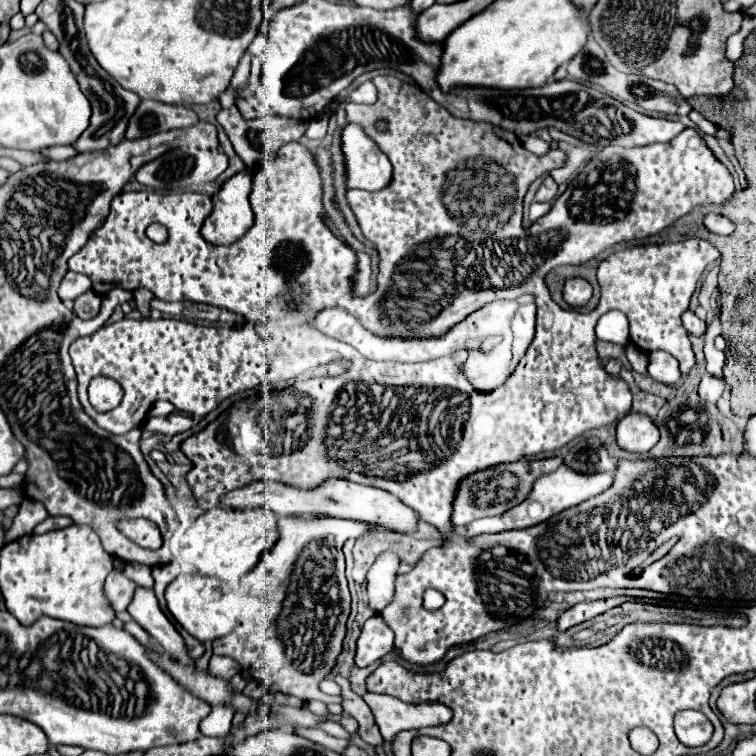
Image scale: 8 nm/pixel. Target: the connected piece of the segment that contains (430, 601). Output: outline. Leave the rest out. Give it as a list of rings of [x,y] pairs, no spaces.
[[[434,589],[426,590],[424,595],[425,596],[423,601],[423,606],[426,609],[437,610],[438,608],[442,607],[443,604],[445,603],[444,596],[440,592]]]

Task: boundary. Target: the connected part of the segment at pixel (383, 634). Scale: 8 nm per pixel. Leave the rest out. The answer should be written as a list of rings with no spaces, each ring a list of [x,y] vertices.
[[[380,614],[366,620],[362,626],[362,634],[358,638],[358,650],[356,650],[356,666],[366,668],[372,662],[380,660],[382,656],[390,654],[394,650],[394,632],[386,626]]]

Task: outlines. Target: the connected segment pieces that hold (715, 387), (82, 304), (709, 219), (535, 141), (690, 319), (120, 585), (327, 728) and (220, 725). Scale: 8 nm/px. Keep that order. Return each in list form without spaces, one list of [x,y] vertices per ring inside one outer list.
[[[704,374],[702,380],[700,380],[700,386],[698,386],[698,396],[700,400],[708,402],[708,404],[716,404],[718,398],[722,396],[724,392],[724,382],[710,376],[710,374]]]
[[[86,292],[74,302],[74,314],[82,320],[90,320],[100,312],[100,296],[96,292]]]
[[[709,213],[704,219],[704,224],[711,232],[718,235],[729,235],[735,229],[736,226],[726,216]]]
[[[524,136],[524,138],[520,138],[520,140],[522,140],[522,144],[524,144],[530,152],[534,152],[534,154],[546,154],[546,152],[550,150],[550,144],[544,142],[544,140],[540,140],[540,138],[536,138],[536,136]]]
[[[684,312],[682,314],[682,322],[684,322],[684,328],[692,334],[692,336],[702,336],[706,332],[706,324],[694,314],[694,312]]]
[[[114,570],[106,578],[106,584],[104,584],[106,598],[114,610],[126,610],[126,606],[132,600],[134,588],[136,588],[136,584],[130,578],[126,578],[124,574],[120,574],[118,570]]]
[[[320,720],[316,726],[322,728],[322,730],[324,730],[326,734],[330,734],[330,736],[336,736],[336,738],[350,738],[348,732],[346,732],[338,722],[332,722],[332,720]]]
[[[224,706],[212,708],[208,718],[204,718],[200,724],[202,734],[204,736],[228,736],[228,732],[232,732],[232,716],[234,712],[230,708],[224,708]]]

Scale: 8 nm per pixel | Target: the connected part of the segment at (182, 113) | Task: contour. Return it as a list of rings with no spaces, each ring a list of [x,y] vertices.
[[[142,100],[126,128],[126,138],[136,140],[164,130],[190,128],[198,124],[198,114],[186,106],[170,106],[156,100]]]

